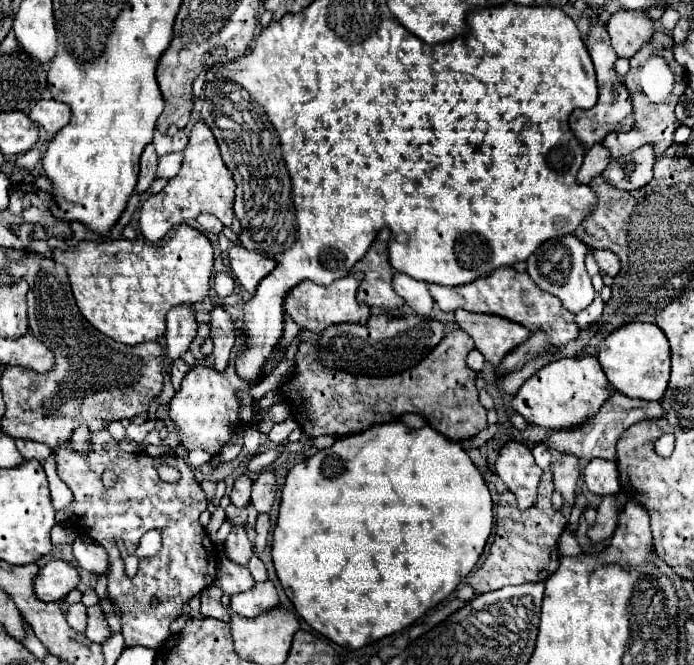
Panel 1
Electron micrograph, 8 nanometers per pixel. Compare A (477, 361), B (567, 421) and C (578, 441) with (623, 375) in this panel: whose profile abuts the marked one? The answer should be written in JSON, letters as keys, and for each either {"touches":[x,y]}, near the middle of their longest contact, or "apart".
{"A":"apart","B":{"touches":[603,371]},"C":{"touches":[633,397]}}

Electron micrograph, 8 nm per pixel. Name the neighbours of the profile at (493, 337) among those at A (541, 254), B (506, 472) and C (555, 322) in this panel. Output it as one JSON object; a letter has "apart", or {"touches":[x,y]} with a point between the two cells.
{"A":"apart","B":"apart","C":{"touches":[496,315]}}

